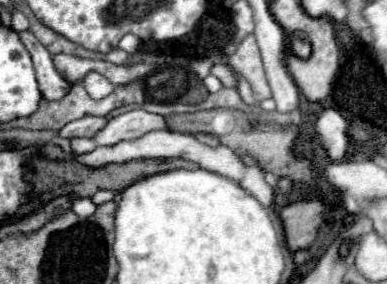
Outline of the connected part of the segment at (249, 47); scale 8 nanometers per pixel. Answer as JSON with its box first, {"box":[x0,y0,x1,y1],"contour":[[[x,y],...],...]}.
{"box":[226,34,270,102],"contour":[[[248,34],[238,44],[236,52],[232,56],[228,56],[226,64],[232,66],[238,74],[242,74],[250,82],[256,102],[262,102],[264,98],[270,98],[270,88],[268,88],[268,82],[266,82],[266,76],[264,76],[260,50],[258,50],[256,38],[252,34]]]}

